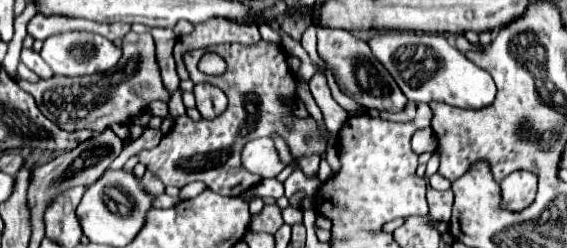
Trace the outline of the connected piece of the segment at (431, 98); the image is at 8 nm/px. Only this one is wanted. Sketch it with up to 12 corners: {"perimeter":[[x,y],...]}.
{"perimeter":[[384,32],[374,56],[412,102],[484,108],[486,70],[440,34]]}

